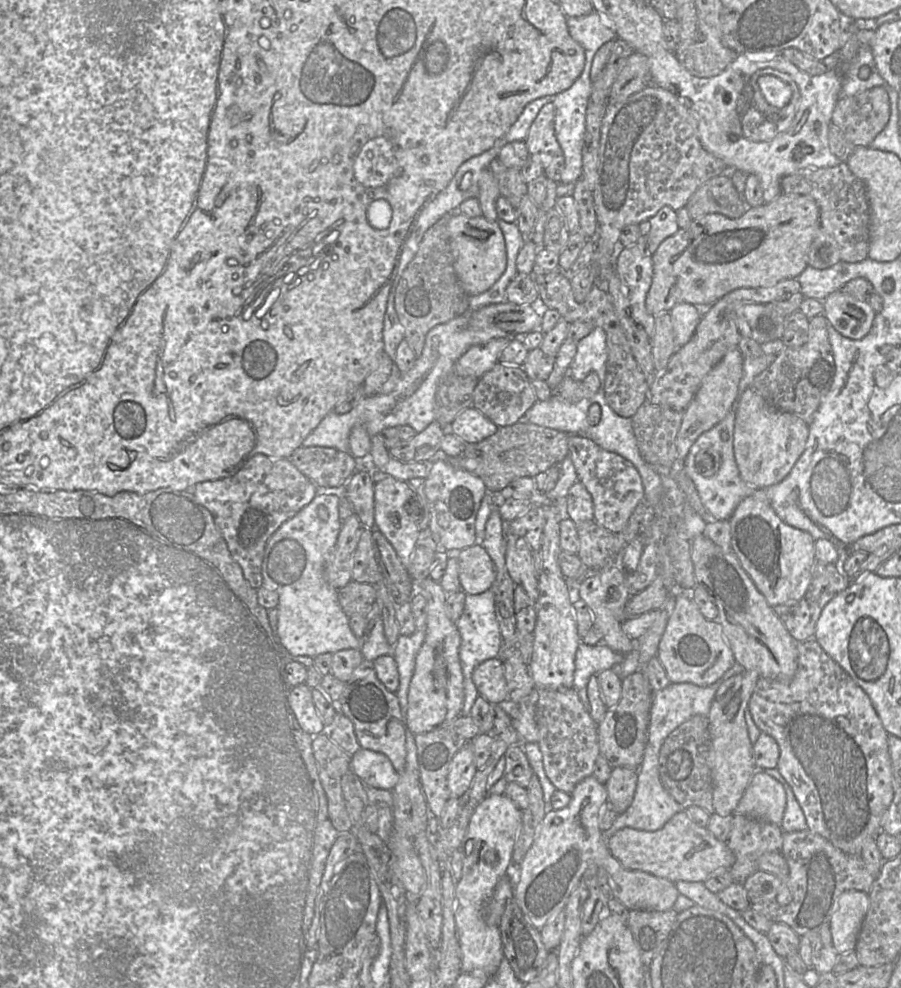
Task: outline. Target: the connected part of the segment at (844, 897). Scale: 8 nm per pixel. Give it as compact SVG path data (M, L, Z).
M851 889L840 895L829 924L832 946L839 954L854 951L869 903L868 894L860 890Z

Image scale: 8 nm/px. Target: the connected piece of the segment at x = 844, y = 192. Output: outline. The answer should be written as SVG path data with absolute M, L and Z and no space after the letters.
M845 163L826 168L805 168L781 178L783 194L812 197L820 210L820 226L809 251L807 264L826 269L839 262L860 262L868 257L870 209L864 183Z

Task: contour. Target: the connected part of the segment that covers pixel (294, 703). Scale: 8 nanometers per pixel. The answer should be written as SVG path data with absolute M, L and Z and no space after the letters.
M305 683L290 687L288 703L303 731L313 736L323 734L325 724L314 705L311 687Z

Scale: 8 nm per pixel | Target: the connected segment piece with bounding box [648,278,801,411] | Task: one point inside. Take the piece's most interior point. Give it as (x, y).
(674, 387)

